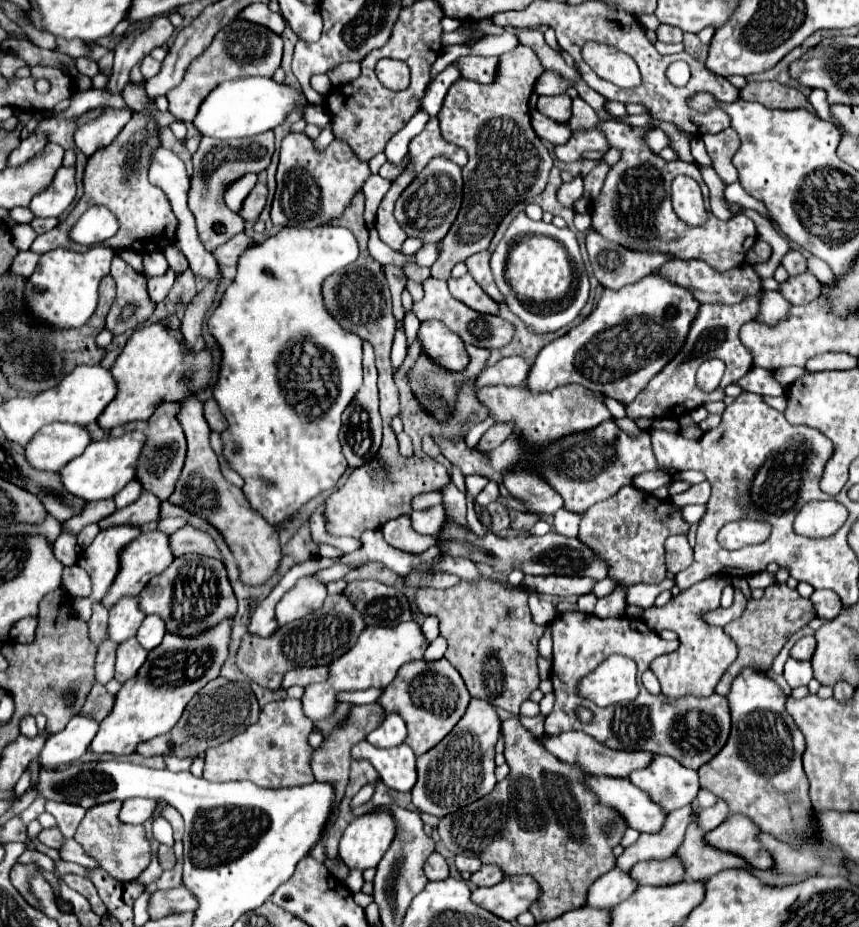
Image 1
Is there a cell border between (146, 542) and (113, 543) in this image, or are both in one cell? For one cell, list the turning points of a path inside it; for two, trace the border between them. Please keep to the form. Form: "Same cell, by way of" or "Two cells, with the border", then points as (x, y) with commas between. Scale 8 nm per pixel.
Two cells, with the border (102, 602), (107, 596), (111, 585), (118, 577), (120, 556), (123, 549), (139, 537), (143, 531)

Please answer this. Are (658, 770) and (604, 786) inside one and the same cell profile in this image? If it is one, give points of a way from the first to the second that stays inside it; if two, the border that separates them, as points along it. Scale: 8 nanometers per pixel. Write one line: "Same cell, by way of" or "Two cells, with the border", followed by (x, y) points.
Two cells, with the border (629, 778), (633, 785), (647, 792), (648, 796), (651, 796), (652, 800), (656, 801), (656, 804), (661, 805), (669, 813)

